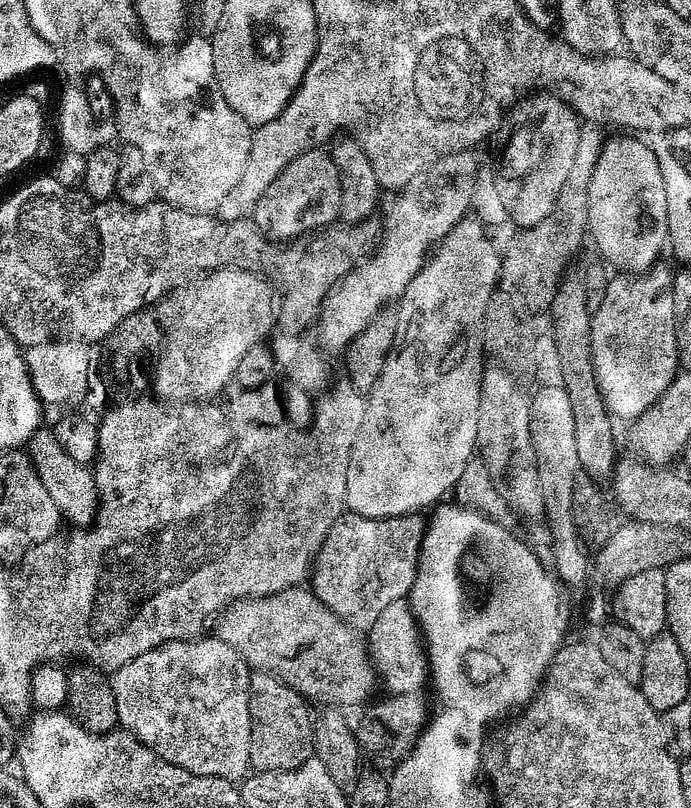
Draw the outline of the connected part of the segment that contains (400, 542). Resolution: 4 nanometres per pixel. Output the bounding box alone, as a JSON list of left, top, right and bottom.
[311,514,426,630]

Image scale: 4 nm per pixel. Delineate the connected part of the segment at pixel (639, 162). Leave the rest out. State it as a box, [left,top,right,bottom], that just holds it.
[588,138,668,274]

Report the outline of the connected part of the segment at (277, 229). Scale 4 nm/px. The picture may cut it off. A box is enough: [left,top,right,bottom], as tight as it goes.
[254,150,342,246]

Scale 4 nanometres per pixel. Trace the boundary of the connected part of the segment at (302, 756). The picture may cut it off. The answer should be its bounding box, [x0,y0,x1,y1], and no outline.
[248,675,314,773]

